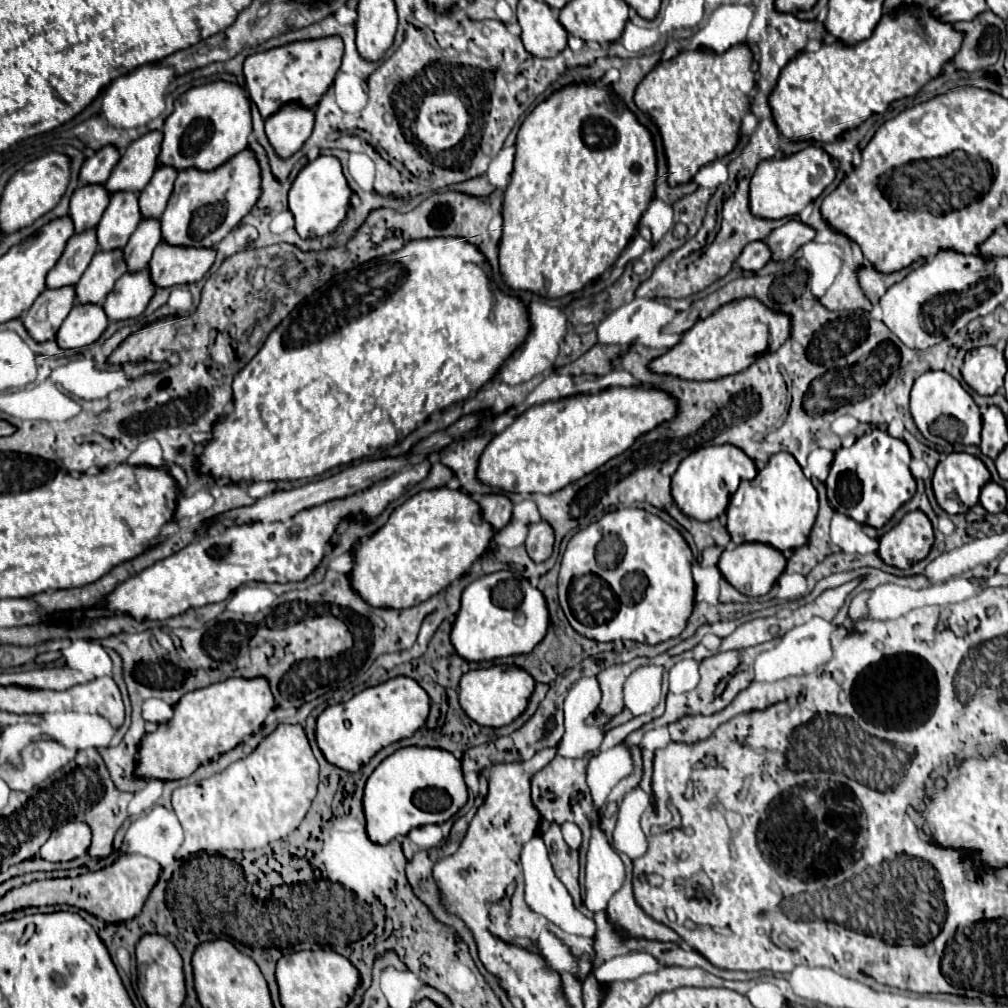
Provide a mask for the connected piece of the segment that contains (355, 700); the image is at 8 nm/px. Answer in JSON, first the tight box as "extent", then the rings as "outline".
{"extent":[317,676,429,770],"outline":[[[407,676],[391,678],[379,686],[355,694],[349,702],[329,706],[317,718],[317,744],[325,758],[341,770],[361,770],[381,748],[413,736],[429,716],[429,696]]]}

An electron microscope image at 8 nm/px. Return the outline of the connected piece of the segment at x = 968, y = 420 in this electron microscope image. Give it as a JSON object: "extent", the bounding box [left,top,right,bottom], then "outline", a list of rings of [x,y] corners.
{"extent":[909,372,981,452],"outline":[[[925,372],[913,384],[909,402],[910,414],[919,432],[935,444],[941,444],[947,452],[955,450],[957,444],[969,446],[981,442],[981,412],[967,390],[947,372]]]}

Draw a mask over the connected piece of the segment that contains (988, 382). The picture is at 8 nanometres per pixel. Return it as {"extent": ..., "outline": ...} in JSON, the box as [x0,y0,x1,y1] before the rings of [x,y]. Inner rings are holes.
{"extent":[961,346,1007,396],"outline":[[[993,346],[975,348],[965,354],[961,366],[963,380],[983,396],[993,396],[1003,386],[1003,376],[1007,372],[1005,356]]]}

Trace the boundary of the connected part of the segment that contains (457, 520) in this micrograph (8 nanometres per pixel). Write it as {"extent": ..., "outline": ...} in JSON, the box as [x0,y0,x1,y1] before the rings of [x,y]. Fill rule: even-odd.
{"extent":[349,488,495,608],"outline":[[[449,488],[419,492],[395,508],[387,524],[381,526],[375,534],[355,542],[351,550],[353,568],[349,572],[349,584],[353,584],[353,590],[373,608],[411,608],[443,592],[451,582],[463,576],[469,566],[487,550],[493,534],[495,532],[491,524],[483,518],[479,506],[471,500],[469,494]]]}

